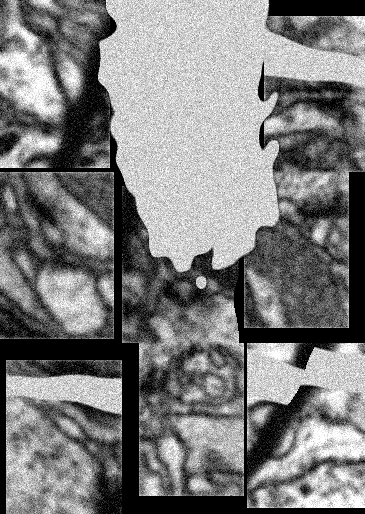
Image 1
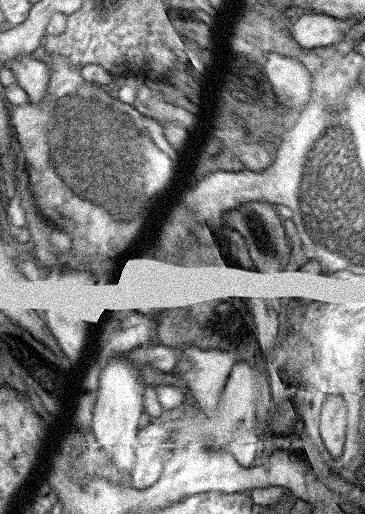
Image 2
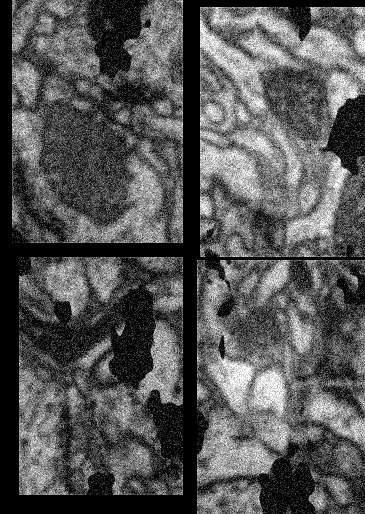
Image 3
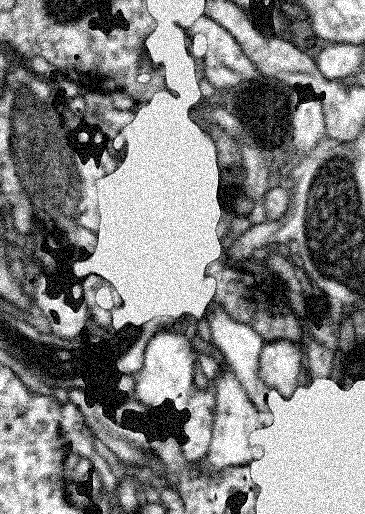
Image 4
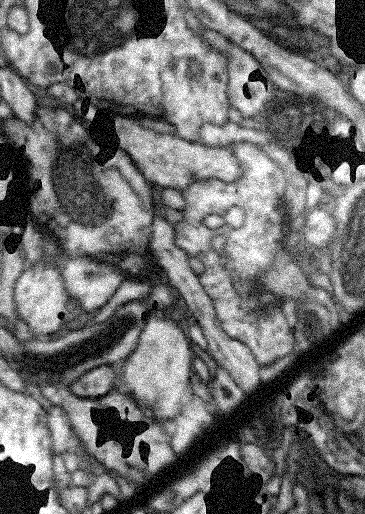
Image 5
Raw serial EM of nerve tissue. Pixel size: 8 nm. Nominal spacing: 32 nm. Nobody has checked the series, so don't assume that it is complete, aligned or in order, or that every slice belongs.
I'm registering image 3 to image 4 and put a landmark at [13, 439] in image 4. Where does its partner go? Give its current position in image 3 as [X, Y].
[25, 424]

